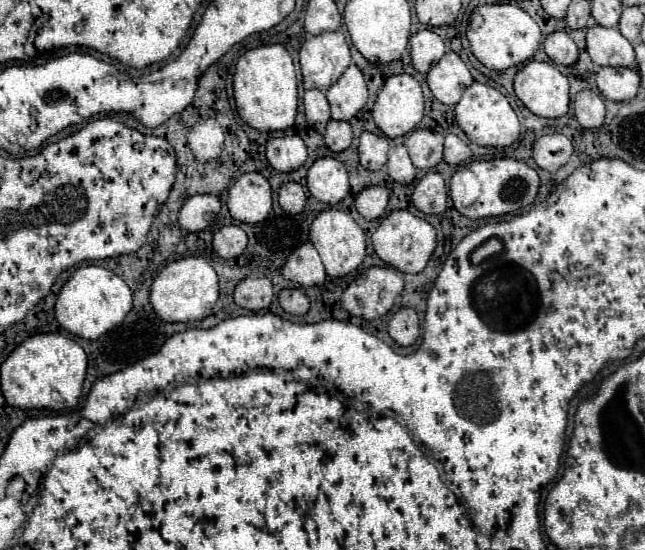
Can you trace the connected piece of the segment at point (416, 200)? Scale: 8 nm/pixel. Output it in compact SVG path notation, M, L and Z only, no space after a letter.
M429 171L413 191L413 205L425 215L439 215L447 209L447 187L437 171Z

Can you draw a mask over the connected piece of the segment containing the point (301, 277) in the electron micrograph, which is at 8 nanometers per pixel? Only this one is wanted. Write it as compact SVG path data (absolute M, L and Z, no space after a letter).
M305 243L285 261L283 277L303 287L317 287L325 283L327 275L317 249L311 243Z

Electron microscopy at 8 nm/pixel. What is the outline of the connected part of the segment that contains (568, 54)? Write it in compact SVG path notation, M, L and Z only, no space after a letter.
M555 31L555 33L547 35L543 49L549 55L549 59L557 65L575 65L577 57L579 57L579 49L577 49L575 41L563 31Z

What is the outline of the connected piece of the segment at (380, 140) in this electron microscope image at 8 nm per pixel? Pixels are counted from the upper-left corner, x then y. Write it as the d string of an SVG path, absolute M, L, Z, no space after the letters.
M363 131L358 140L359 162L365 169L377 171L387 163L389 141L387 137Z

